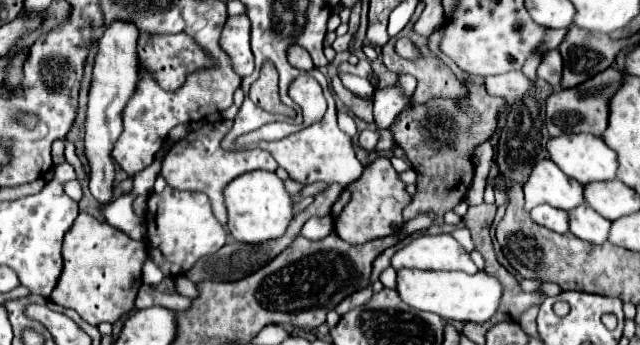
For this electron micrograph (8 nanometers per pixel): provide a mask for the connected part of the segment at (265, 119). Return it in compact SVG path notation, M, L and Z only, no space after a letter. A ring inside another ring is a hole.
M245 94L245 102L241 104L241 108L239 108L239 112L237 112L237 116L235 116L235 126L233 126L233 130L223 138L223 142L227 144L229 150L239 150L241 146L235 142L239 136L243 136L243 134L247 134L247 132L253 132L253 130L257 130L257 128L261 128L261 126L265 126L265 124L269 124L269 122L275 122L275 120L279 120L279 116L275 116L275 114L265 114L263 108L255 106L255 104L249 100L249 94Z

